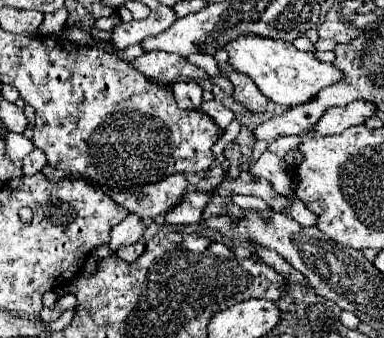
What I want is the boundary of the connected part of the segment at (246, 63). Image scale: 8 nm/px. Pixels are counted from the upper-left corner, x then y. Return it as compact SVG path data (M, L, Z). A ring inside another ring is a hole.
M238 35L224 49L230 55L228 63L236 71L252 77L258 89L262 91L262 95L286 107L306 103L308 99L316 97L316 93L322 87L332 85L340 79L340 71L332 63L322 63L314 57L314 53L298 51L292 43L280 41L280 39L270 39L260 35Z

